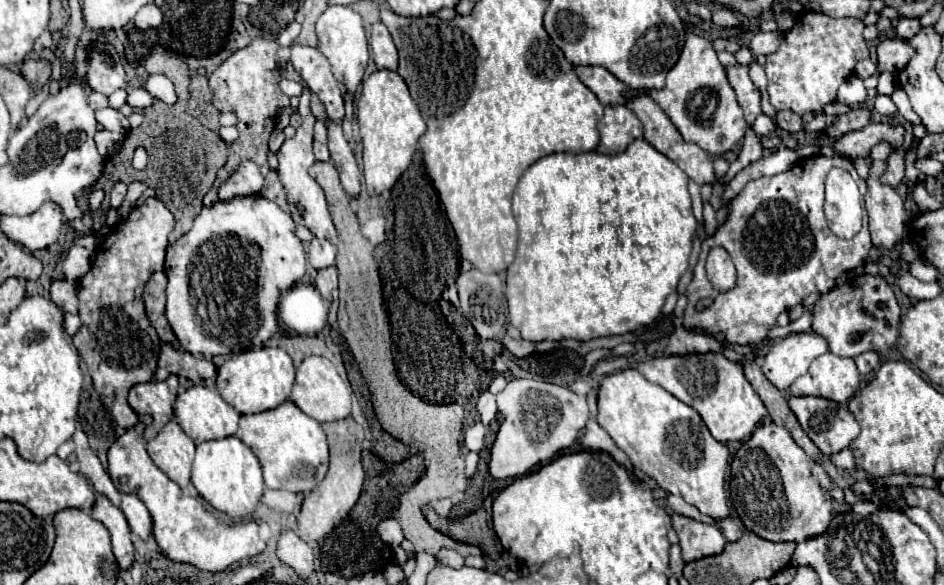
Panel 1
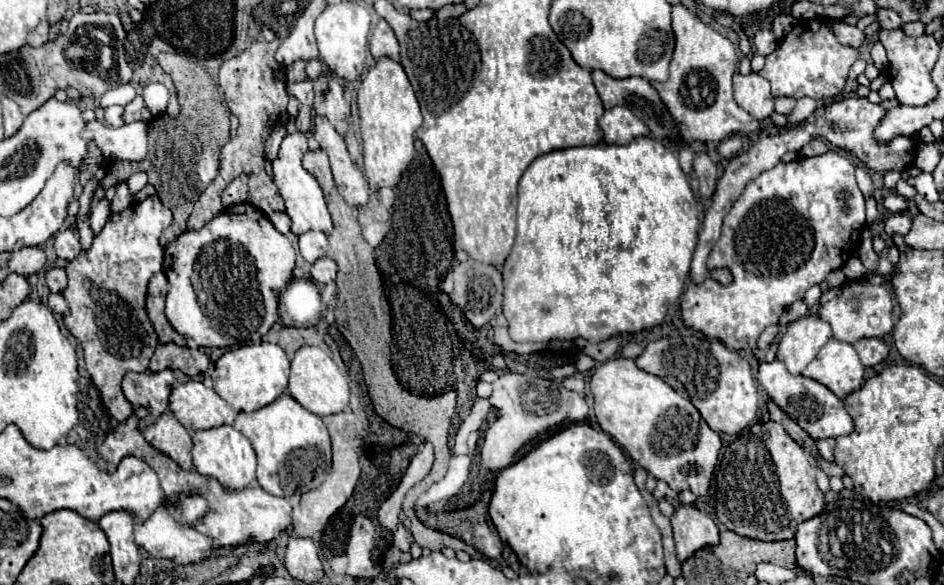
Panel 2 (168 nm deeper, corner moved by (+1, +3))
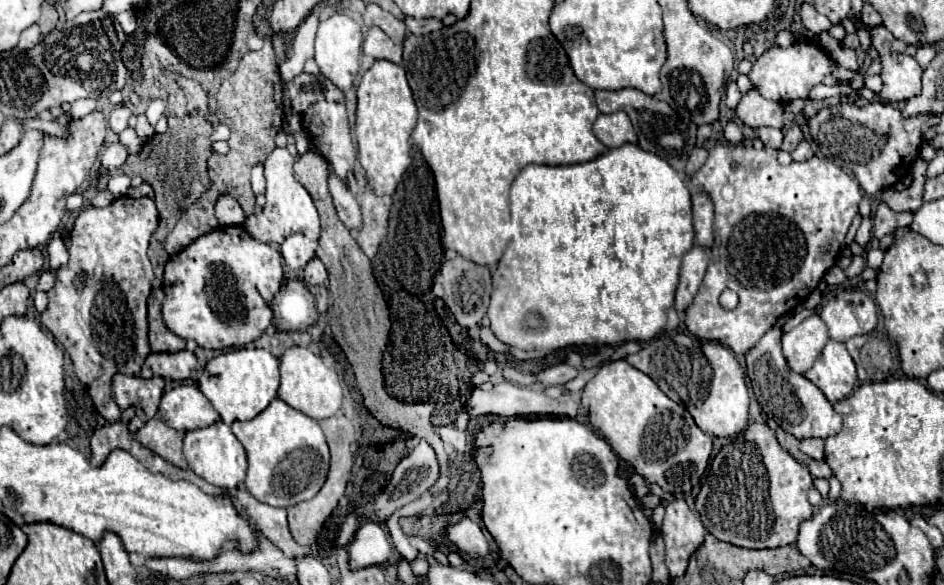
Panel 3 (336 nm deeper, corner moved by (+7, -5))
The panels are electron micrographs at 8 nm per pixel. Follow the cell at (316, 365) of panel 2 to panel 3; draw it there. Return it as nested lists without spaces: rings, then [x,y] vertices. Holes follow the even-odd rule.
[[[291,346],[281,356],[281,386],[277,390],[277,396],[291,408],[311,416],[313,420],[323,420],[335,416],[341,408],[343,388],[337,372],[333,368],[327,368],[319,356],[315,356],[307,348]]]

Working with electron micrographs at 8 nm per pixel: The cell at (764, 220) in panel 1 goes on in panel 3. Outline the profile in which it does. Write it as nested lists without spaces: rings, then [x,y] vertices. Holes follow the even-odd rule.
[[[741,144],[713,146],[707,162],[695,174],[685,176],[685,182],[691,192],[705,192],[715,204],[715,244],[711,248],[711,262],[693,304],[685,310],[687,328],[703,340],[715,340],[729,346],[735,354],[745,354],[779,316],[801,306],[809,292],[817,288],[825,272],[837,262],[843,238],[857,216],[857,206],[863,198],[861,188],[855,178],[845,174],[825,156],[811,156],[805,162],[781,166],[775,158],[775,150],[755,150]],[[733,162],[737,162],[735,170],[731,168]],[[725,288],[739,294],[739,306],[735,310],[723,310],[719,306],[719,294]]]

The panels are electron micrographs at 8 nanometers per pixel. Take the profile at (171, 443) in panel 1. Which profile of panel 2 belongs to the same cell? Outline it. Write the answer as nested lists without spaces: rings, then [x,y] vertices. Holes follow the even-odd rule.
[[[165,412],[163,416],[159,416],[159,420],[149,426],[143,436],[153,448],[177,462],[181,470],[193,470],[191,434],[173,418],[173,414]]]

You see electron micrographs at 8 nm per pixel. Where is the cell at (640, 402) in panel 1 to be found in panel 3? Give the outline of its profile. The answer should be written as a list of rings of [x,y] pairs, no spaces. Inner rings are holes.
[[[615,360],[599,368],[581,398],[587,404],[591,426],[647,482],[659,484],[675,496],[687,494],[699,484],[711,456],[711,436],[701,432],[685,406],[667,398],[647,374],[625,360]]]

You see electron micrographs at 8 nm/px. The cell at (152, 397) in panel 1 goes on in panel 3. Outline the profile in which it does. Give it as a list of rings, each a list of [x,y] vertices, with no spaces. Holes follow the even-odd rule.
[[[113,376],[113,398],[121,410],[135,406],[137,416],[131,420],[129,430],[135,434],[147,420],[157,414],[159,400],[163,396],[163,378],[153,377],[149,380],[138,376]]]

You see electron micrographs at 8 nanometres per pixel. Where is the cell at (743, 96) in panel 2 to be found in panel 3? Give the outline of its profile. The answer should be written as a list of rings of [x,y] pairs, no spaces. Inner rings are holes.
[[[751,90],[741,98],[735,114],[749,128],[761,128],[761,126],[783,128],[785,126],[783,106],[779,102],[763,98],[757,90]]]

